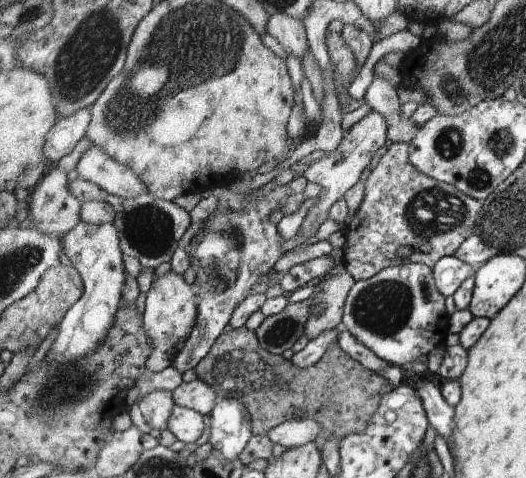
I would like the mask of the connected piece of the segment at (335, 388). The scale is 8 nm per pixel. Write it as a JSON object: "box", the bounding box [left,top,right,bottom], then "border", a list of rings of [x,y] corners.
{"box":[194,327,393,444],"border":[[[229,327],[214,343],[209,355],[194,369],[196,378],[218,388],[217,403],[223,398],[243,399],[253,416],[258,413],[321,413],[321,421],[325,421],[323,436],[318,444],[327,438],[342,439],[348,434],[360,434],[365,431],[377,408],[380,407],[384,395],[393,388],[385,377],[366,369],[361,363],[351,359],[339,347],[329,348],[325,357],[311,368],[298,368],[294,361],[287,361],[283,355],[271,353],[261,347],[256,330]]]}

